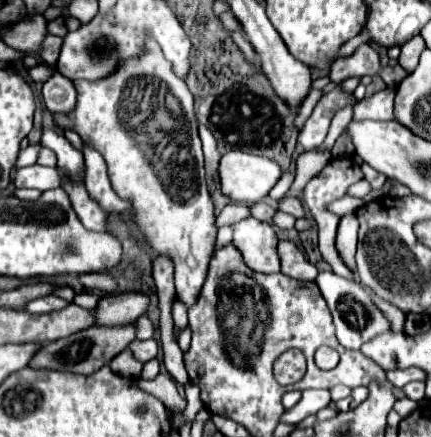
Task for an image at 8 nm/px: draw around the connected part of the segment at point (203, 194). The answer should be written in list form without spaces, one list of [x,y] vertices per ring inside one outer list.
[[[147,39],[145,43],[147,45],[141,55],[119,61],[119,67],[109,77],[95,81],[75,79],[75,109],[71,113],[55,113],[53,123],[63,131],[71,129],[79,133],[83,143],[103,155],[113,191],[123,201],[131,203],[131,219],[139,227],[145,243],[155,253],[171,257],[175,265],[177,297],[189,307],[195,303],[195,297],[203,287],[211,251],[215,247],[215,207],[205,183],[203,151],[197,133],[197,117],[193,111],[193,95],[187,83],[173,71],[173,65],[165,59],[159,45],[152,39]]]

